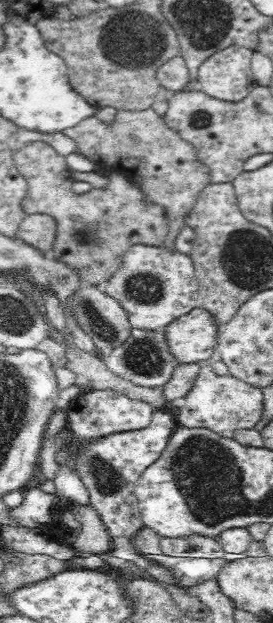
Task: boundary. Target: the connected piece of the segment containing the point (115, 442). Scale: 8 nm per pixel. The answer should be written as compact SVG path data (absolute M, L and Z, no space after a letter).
M156 409L148 427L132 431L118 431L86 441L77 441L69 431L67 425L54 435L54 448L57 453L65 451L69 459L74 462L74 472L86 486L90 494L89 503L96 510L99 518L108 528L111 542L114 543L114 549L110 551L114 557L137 563L155 579L164 583L174 583L174 576L169 569L164 566L149 563L148 560L141 556L138 549L133 545L132 538L137 532L144 527L144 522L139 510L138 498L134 490L138 478L142 472L160 458L165 447L169 444L174 430L178 426L175 414L169 409Z

